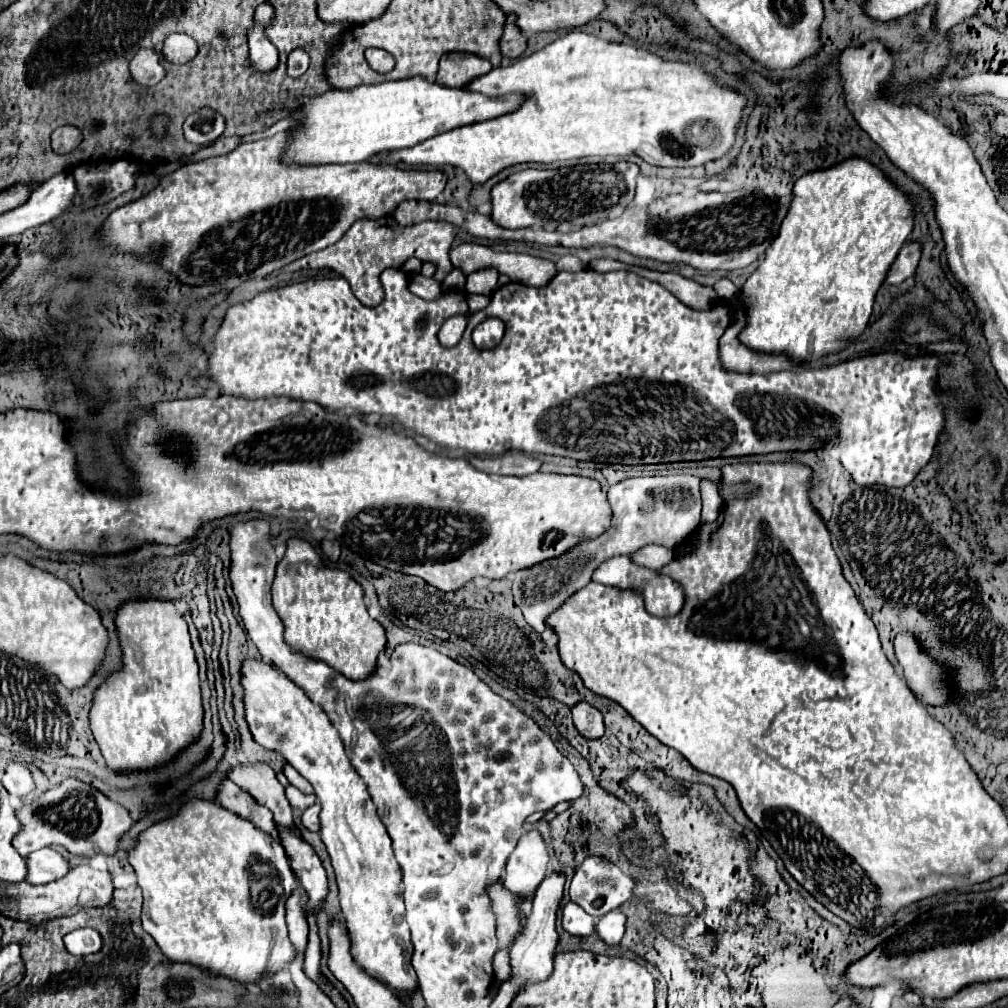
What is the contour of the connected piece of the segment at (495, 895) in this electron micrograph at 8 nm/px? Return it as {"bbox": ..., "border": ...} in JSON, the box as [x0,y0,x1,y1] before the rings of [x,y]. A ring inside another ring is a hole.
{"bbox":[487,879,527,949],"border":[[[503,879],[495,881],[495,885],[487,885],[487,895],[491,897],[491,909],[497,919],[499,949],[509,949],[523,925],[523,917],[527,913],[527,899],[519,893],[511,893],[503,885]]]}

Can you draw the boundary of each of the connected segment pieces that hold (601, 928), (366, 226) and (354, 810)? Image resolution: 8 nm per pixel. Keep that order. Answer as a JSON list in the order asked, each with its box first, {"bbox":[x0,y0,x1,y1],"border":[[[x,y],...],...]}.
[{"bbox":[597,909,625,945],"border":[[[615,909],[597,921],[597,935],[609,945],[617,945],[625,935],[625,921],[625,913]]]},{"bbox":[283,217,455,305],"border":[[[381,217],[381,219],[359,219],[347,235],[343,235],[341,241],[335,245],[329,245],[327,249],[319,253],[311,253],[299,261],[293,261],[287,265],[283,271],[297,271],[297,269],[333,269],[337,271],[343,279],[349,281],[353,295],[363,303],[363,305],[379,305],[383,299],[383,288],[379,279],[379,273],[389,267],[401,267],[405,259],[417,257],[421,261],[429,261],[437,267],[433,279],[443,283],[443,279],[453,269],[453,265],[448,257],[451,243],[455,239],[455,227],[451,223],[443,221],[423,221],[411,227],[397,225],[393,217]]]},{"bbox":[241,659,419,991],"border":[[[243,659],[241,687],[245,721],[253,739],[265,749],[281,751],[285,761],[313,785],[321,801],[321,837],[337,875],[341,913],[353,941],[355,959],[391,991],[415,989],[419,983],[411,967],[413,945],[401,897],[401,869],[391,849],[391,837],[377,815],[363,779],[345,755],[335,725],[331,725],[319,705],[307,699],[303,689],[293,685],[269,661]]]}]

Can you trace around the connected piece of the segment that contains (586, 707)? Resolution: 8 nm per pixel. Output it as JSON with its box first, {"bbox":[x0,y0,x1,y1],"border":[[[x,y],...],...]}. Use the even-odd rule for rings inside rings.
{"bbox":[573,703,603,739],"border":[[[579,703],[573,709],[573,725],[577,727],[577,731],[585,737],[585,739],[599,739],[603,737],[603,717],[601,713],[591,707],[589,703]]]}

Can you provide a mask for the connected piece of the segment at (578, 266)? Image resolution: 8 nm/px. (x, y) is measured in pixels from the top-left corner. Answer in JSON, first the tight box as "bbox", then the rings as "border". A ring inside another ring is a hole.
{"bbox":[555,255,583,271],"border":[[[565,255],[555,263],[555,267],[557,267],[557,271],[581,271],[583,263],[573,255]]]}

